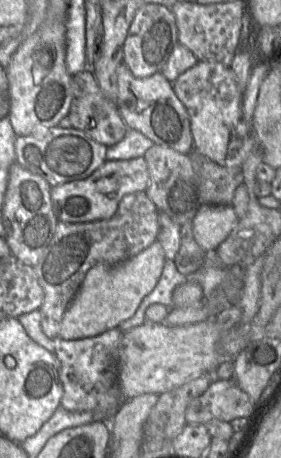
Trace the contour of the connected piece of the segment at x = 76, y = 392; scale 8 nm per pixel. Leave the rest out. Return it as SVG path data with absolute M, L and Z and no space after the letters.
M112 328L94 337L78 340L53 340L55 354L60 362L59 378L63 386L60 405L71 412L101 411L113 418L124 400L118 384L118 346L123 332Z

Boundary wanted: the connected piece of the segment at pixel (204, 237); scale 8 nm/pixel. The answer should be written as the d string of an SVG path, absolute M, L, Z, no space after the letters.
M202 204L192 219L194 238L204 251L215 250L238 220L232 205Z

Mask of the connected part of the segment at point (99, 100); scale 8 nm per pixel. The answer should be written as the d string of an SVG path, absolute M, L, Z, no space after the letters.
M85 69L71 78L72 101L66 118L73 128L81 130L90 138L107 147L121 141L128 130L115 103L110 101L101 91L97 80L90 69Z

